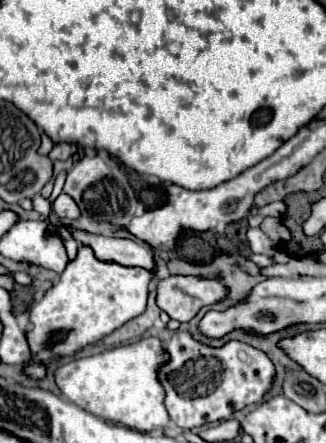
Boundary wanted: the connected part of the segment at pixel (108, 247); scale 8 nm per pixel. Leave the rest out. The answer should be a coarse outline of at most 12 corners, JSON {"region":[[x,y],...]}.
{"region":[[72,234],[96,258],[122,266],[154,268],[152,252],[138,240]]}

